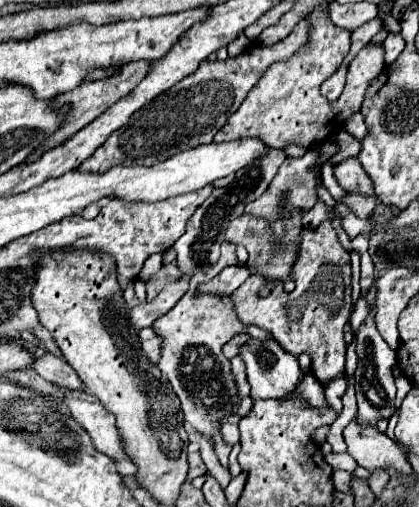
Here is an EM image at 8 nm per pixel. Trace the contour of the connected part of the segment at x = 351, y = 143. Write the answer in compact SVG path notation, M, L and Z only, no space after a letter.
M341 129L337 135L335 135L335 141L341 145L341 151L335 155L335 157L331 157L331 163L333 165L337 165L337 163L341 163L343 159L349 159L349 157L357 157L359 155L359 147L361 147L361 143L353 137L353 135L349 135L345 129Z

